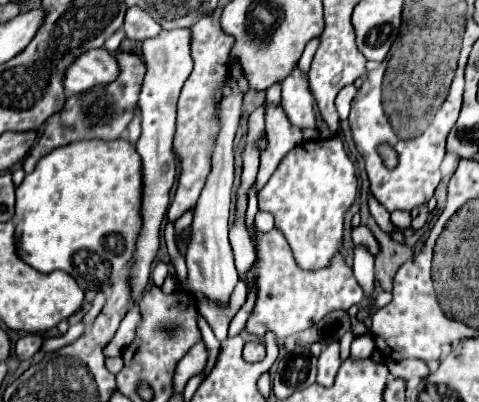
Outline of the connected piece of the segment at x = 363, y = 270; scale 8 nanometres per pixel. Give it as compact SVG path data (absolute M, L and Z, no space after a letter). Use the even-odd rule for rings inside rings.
M358 244L354 248L354 276L364 288L364 296L368 296L374 286L374 256L366 244Z

